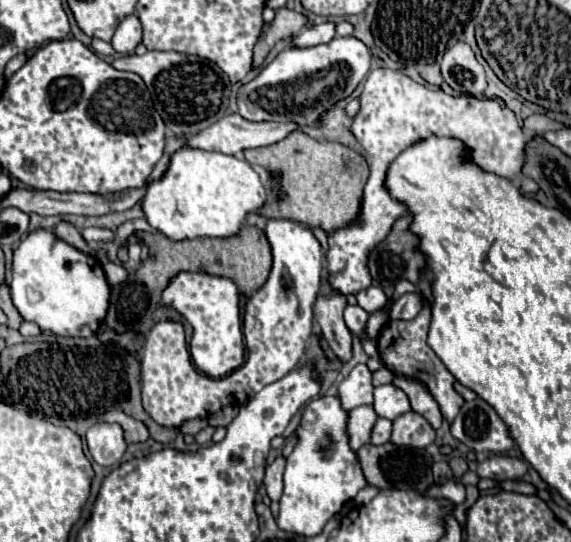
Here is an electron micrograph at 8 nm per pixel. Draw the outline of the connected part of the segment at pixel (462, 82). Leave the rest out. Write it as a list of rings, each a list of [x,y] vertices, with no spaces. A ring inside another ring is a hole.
[[[467,41],[455,43],[443,55],[441,75],[447,81],[447,85],[459,95],[473,95],[473,97],[481,99],[487,89],[485,69],[479,65],[479,61]]]

